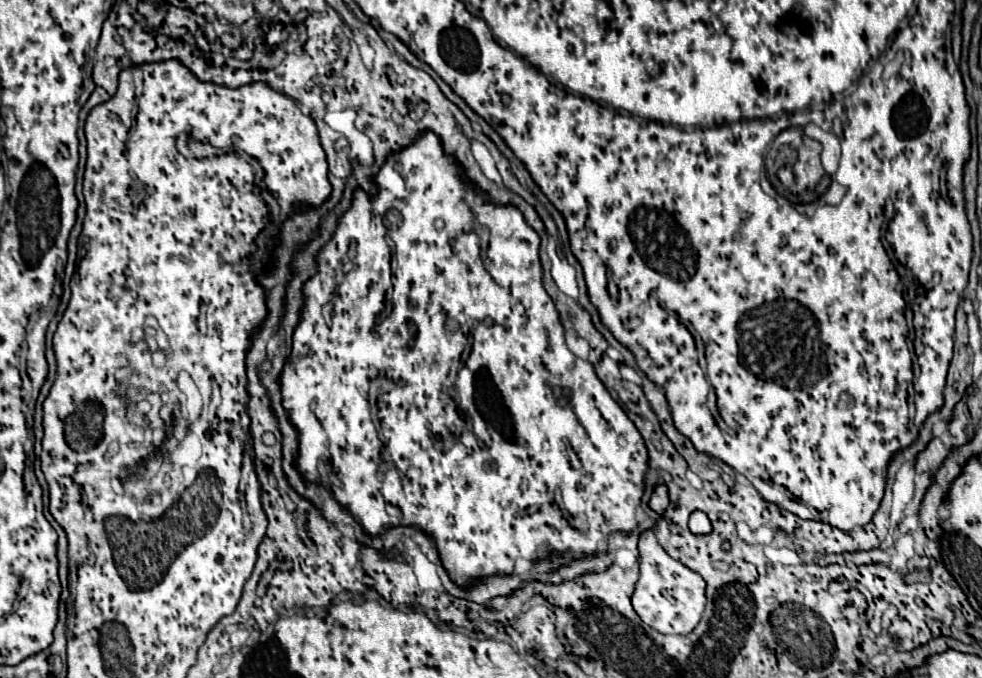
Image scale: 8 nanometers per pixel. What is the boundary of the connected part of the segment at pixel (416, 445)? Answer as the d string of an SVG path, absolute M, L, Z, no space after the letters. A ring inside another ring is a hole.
M433 131L419 133L419 139L415 139L409 147L401 151L393 151L387 155L381 169L375 173L373 183L377 185L377 193L369 193L363 187L355 187L351 207L339 217L339 223L335 227L333 237L321 248L317 255L317 272L305 283L305 303L301 309L301 321L293 331L293 345L291 355L285 361L285 367L279 375L281 391L283 393L283 409L287 411L289 423L297 431L299 451L295 459L295 469L303 469L309 475L315 475L315 469L319 463L331 465L333 473L341 479L339 489L331 489L337 503L347 509L363 527L363 531L369 537L379 537L391 527L415 527L423 531L427 537L433 539L439 559L449 575L449 579L461 587L463 591L469 591L475 583L479 583L481 575L513 575L513 563L517 557L527 559L529 563L537 563L539 547L543 543L549 543L547 557L553 555L571 555L573 559L579 557L595 557L601 549L599 543L607 541L609 535L617 531L631 533L637 529L637 509L641 505L641 497L645 493L645 475L649 465L647 447L643 443L641 433L635 429L633 421L627 417L623 407L607 393L605 385L599 381L599 377L593 371L593 365L589 361L579 361L567 345L565 345L565 327L561 325L561 317L555 309L553 299L547 295L543 287L543 267L539 261L539 245L541 239L535 233L535 229L525 221L523 213L515 205L497 205L489 201L481 189L471 183L465 177L463 167L453 155L447 155L443 149L443 143ZM387 211L397 211L401 215L399 225L385 225ZM335 297L333 301L333 313L331 313L331 325L325 325L325 319L321 315L321 307L327 303L327 299ZM455 319L459 323L459 331L449 333L445 329L445 321ZM371 387L379 387L377 407L379 407L379 421L381 421L381 435L373 423L371 415L371 403L369 393ZM567 441L571 451L577 455L579 467L575 469L571 465L569 453L567 453ZM555 493L561 495L563 509L575 517L585 515L587 519L587 531L577 533L561 515L561 511L555 505Z

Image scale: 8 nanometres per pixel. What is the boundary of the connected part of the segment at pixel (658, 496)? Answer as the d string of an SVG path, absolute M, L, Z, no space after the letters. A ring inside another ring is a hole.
M657 487L653 497L651 497L651 507L661 513L665 507L667 507L667 489L665 487Z

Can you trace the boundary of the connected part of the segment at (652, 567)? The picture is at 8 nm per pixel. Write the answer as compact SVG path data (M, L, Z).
M643 533L639 537L639 555L641 577L631 599L633 609L649 627L657 629L659 633L689 635L705 611L705 579L681 563L671 563L671 557L661 549L651 533Z

